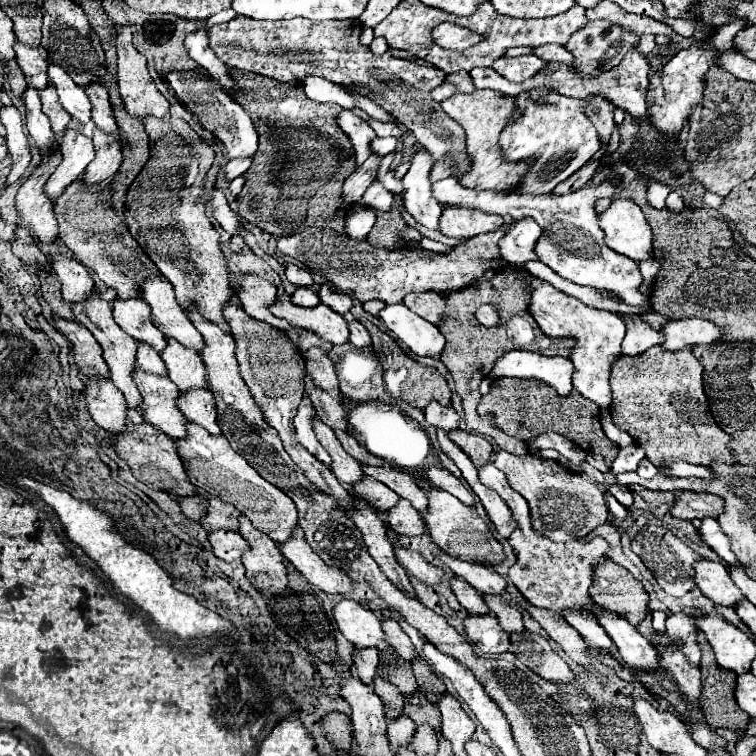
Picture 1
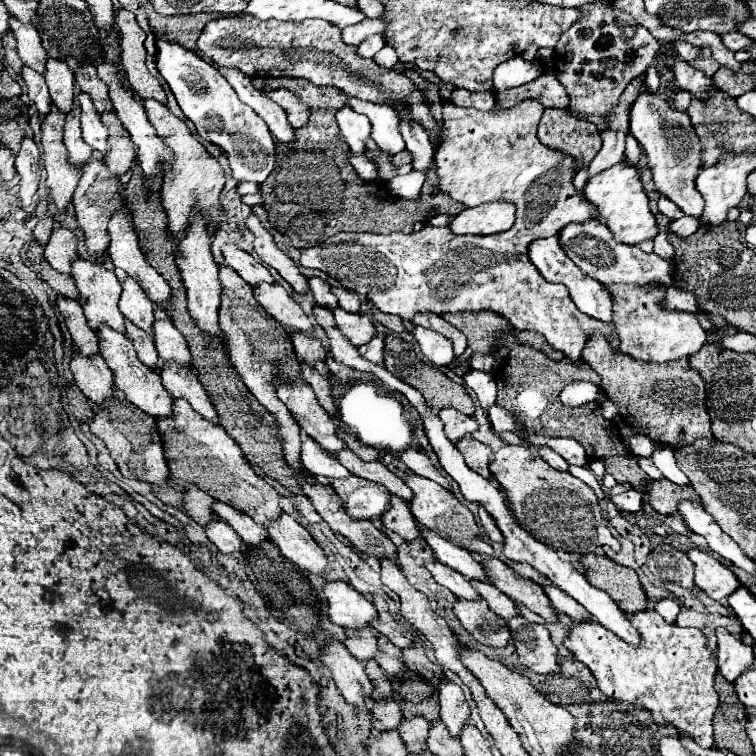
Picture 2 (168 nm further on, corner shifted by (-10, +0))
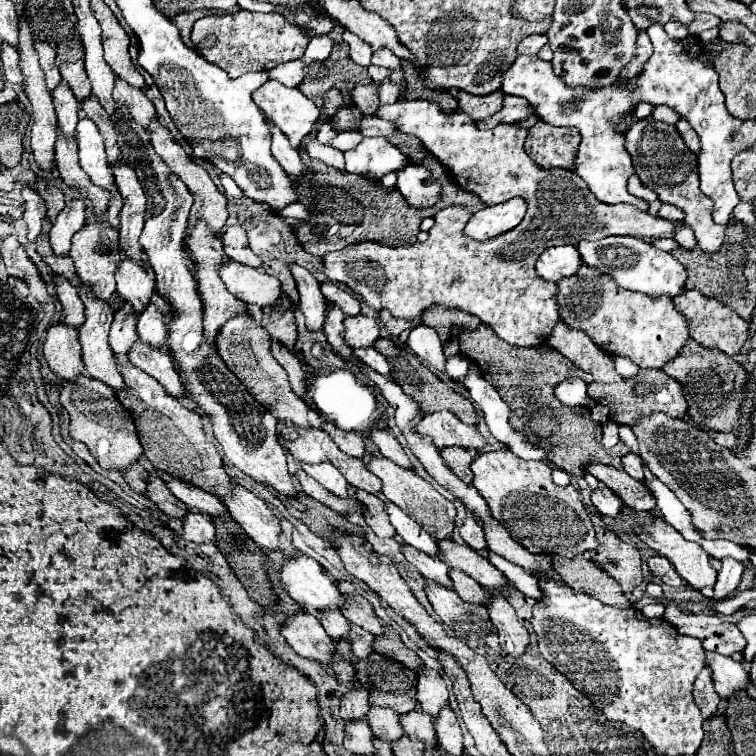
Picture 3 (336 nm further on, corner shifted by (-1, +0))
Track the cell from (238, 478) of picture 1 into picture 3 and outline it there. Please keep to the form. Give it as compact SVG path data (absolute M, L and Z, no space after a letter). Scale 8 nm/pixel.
M120 361L120 367L126 379L128 391L118 393L118 399L134 417L136 431L138 431L138 437L148 461L156 469L176 479L182 479L220 499L228 499L236 483L226 473L216 445L208 441L202 427L202 417L196 411L186 409L178 399L168 395L166 389L156 379L146 375L142 369L134 367L130 361Z

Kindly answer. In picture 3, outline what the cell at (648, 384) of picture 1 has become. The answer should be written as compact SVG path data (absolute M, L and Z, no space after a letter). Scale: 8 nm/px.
M558 321L548 345L556 351L560 351L564 357L568 357L576 367L582 371L592 373L594 381L588 385L588 395L610 409L610 419L614 423L626 423L626 425L638 425L640 419L650 417L652 413L666 413L674 419L684 419L688 411L688 403L682 393L682 385L676 379L670 379L662 369L640 369L636 377L622 377L614 371L610 355L606 355L598 345L588 337L582 329L572 329L564 321Z

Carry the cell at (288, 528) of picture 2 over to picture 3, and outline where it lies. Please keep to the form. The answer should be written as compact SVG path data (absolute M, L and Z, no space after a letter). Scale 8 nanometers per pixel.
M238 485L234 487L234 497L224 499L222 503L228 507L232 519L242 525L248 537L252 537L260 547L280 549L280 519L266 501Z

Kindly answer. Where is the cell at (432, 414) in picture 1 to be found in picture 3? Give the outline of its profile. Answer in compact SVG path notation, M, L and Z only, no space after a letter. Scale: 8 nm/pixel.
M436 411L424 415L424 419L418 423L418 431L422 435L430 435L438 449L450 445L466 449L482 449L486 443L486 439L476 431L474 425L462 423L450 411Z

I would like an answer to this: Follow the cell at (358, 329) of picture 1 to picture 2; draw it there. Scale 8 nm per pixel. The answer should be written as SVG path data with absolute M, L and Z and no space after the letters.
M379 333L367 345L361 345L359 353L373 363L383 363L383 335Z

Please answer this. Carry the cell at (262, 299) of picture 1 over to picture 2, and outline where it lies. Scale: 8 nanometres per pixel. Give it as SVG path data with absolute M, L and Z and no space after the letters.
M227 243L223 247L223 257L227 261L227 265L231 265L251 287L255 287L261 281L275 281L273 275L269 273L269 269L255 259L253 255L249 255L247 251L243 251L237 243Z

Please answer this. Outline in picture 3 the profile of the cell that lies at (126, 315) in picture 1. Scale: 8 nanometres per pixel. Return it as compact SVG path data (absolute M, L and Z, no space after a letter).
M124 259L116 271L116 293L132 305L134 313L142 313L154 293L154 279L134 261Z

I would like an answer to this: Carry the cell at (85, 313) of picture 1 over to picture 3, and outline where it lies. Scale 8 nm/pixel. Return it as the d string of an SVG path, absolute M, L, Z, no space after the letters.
M96 219L88 225L84 225L74 237L72 237L72 247L68 251L74 269L76 269L76 277L80 279L80 285L86 285L92 289L92 293L96 295L96 299L100 301L110 301L112 293L114 293L114 273L118 269L118 263L122 261L122 255L118 251L118 231L110 229L108 221L104 219Z

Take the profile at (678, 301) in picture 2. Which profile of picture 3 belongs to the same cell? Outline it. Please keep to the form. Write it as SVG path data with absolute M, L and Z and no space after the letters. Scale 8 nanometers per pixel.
M684 291L682 295L676 295L672 301L678 307L678 311L684 313L686 319L690 321L690 337L694 341L698 341L702 347L720 349L726 355L740 353L740 349L742 349L742 345L748 337L748 327L750 325L742 317L734 315L734 311L730 311L730 307L718 303L716 299L704 297L700 291Z

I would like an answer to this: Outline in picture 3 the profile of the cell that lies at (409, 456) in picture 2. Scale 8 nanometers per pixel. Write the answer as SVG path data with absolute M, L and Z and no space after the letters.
M374 429L370 437L372 437L372 441L376 443L376 447L380 449L380 453L382 453L386 459L394 461L394 463L396 463L396 465L400 465L400 467L412 469L412 463L410 463L408 455L402 451L402 445L398 443L398 439L396 439L390 431Z

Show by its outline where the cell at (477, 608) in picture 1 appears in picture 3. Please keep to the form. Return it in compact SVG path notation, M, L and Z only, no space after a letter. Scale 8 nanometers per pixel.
M404 545L402 549L404 549L402 553L404 553L406 561L412 563L422 577L426 577L428 581L440 583L440 585L444 585L444 587L450 587L450 585L452 585L452 583L450 583L450 575L448 575L448 565L446 565L444 561L440 561L440 559L430 559L428 555L422 555L418 549L414 549L414 547L410 547L410 545Z

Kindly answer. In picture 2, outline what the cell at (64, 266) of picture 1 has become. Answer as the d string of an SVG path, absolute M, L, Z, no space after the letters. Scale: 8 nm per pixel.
M57 227L45 245L45 259L47 263L61 271L71 273L71 261L77 255L77 235L69 227Z

